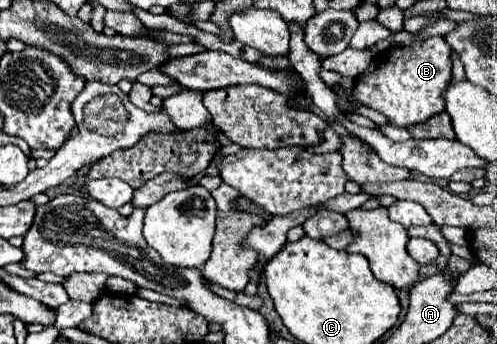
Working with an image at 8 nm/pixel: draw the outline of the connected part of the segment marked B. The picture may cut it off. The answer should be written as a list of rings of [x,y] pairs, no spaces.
[[[433,36],[419,46],[387,50],[387,54],[377,54],[369,68],[355,82],[355,100],[387,116],[391,126],[411,128],[427,118],[441,114],[445,102],[441,92],[451,82],[451,46],[445,38]]]

